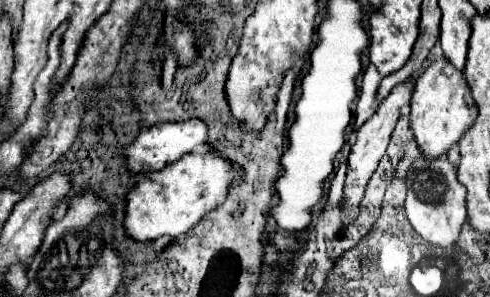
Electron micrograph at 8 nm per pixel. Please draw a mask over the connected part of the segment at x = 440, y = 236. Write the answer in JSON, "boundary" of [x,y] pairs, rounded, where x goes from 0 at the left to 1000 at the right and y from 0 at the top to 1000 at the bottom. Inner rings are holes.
{"boundary":[[[863,525],[847,532],[831,572],[831,673],[827,721],[839,761],[863,808],[900,835],[924,835],[933,822],[941,761],[953,734],[949,633],[933,613],[933,559],[912,532],[867,539]]]}

